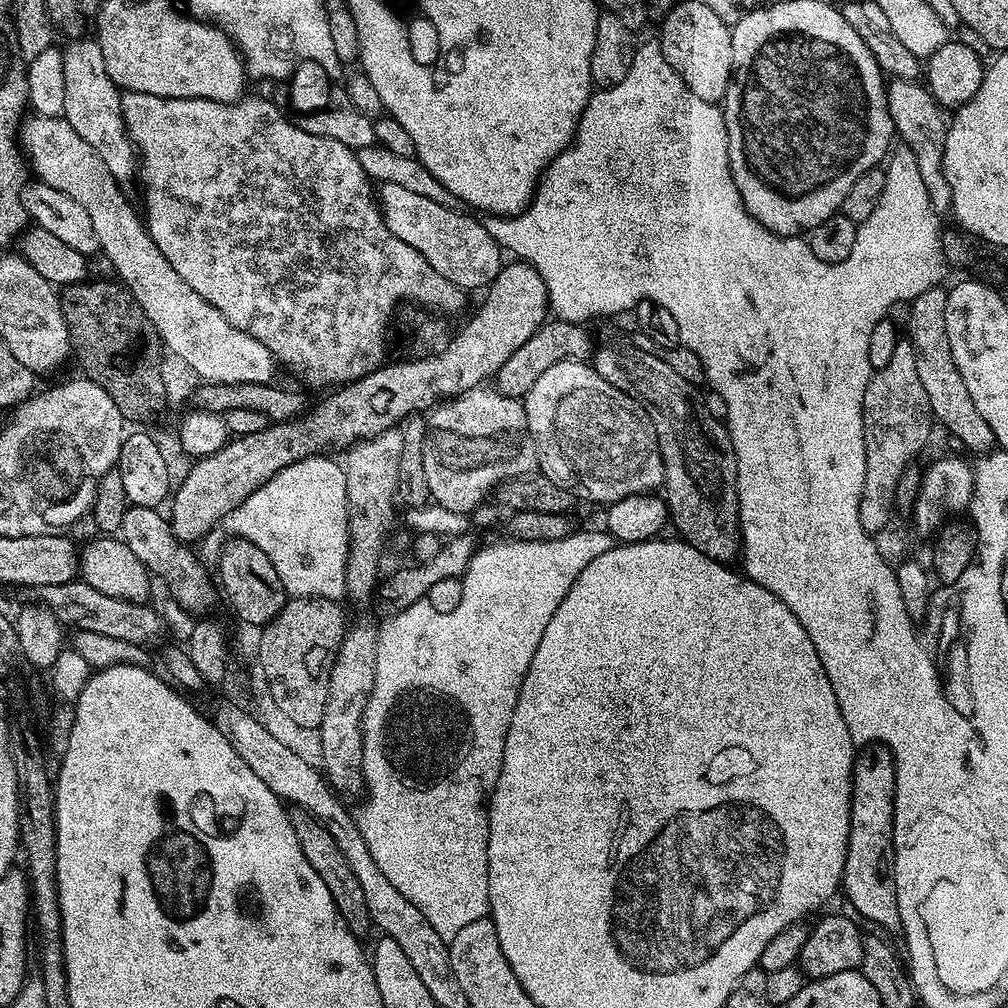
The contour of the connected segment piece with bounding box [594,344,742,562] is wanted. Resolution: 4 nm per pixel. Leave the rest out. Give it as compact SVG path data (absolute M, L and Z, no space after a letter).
M632 344L599 345L594 352L594 367L606 382L639 400L656 427L664 467L662 496L667 501L671 527L676 527L675 535L710 558L732 562L741 555L742 545L736 455L728 429L707 413L701 393L696 393L694 385L679 376L663 355L644 348Z

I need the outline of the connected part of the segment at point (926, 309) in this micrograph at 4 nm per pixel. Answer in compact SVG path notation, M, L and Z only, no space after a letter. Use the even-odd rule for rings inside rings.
M941 286L926 290L926 294L918 294L911 301L908 312L907 339L911 340L916 351L918 362L918 378L922 378L922 387L926 389L926 398L930 398L933 417L948 427L948 432L960 444L965 444L976 454L987 454L993 451L996 439L994 430L990 430L986 418L982 418L970 393L966 391L966 382L962 382L962 374L958 374L958 366L954 366L954 354L950 354L950 338L946 334L946 298L948 288Z

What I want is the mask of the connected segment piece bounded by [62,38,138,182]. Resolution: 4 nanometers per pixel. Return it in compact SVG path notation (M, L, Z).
M76 38L69 48L63 49L62 71L66 74L66 106L64 120L74 126L81 138L94 146L98 158L106 164L106 170L119 182L136 180L138 176L138 153L136 145L128 137L120 98L121 89L106 74L106 62L102 58L102 46L95 38Z

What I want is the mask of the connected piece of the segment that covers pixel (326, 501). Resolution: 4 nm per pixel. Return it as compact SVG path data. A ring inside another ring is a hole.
M328 454L307 456L286 470L278 470L270 482L258 486L254 494L241 502L224 517L222 528L233 537L249 540L278 570L282 586L289 597L321 596L327 600L340 600L345 595L344 579L348 561L348 507L346 506L346 474L339 459L331 460Z

